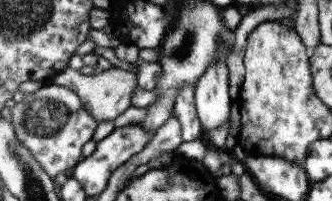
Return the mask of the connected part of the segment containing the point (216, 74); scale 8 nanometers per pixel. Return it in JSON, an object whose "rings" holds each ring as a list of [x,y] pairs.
{"rings":[[[226,60],[212,63],[193,86],[196,115],[204,133],[226,126],[232,100],[228,95]]]}

